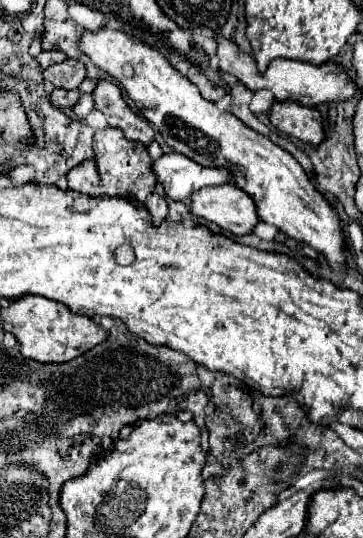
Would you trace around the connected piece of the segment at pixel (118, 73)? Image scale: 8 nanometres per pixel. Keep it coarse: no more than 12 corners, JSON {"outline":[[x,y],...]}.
{"outline":[[104,25],[80,51],[172,151],[224,167],[260,221],[346,267],[300,163],[162,51]]}

